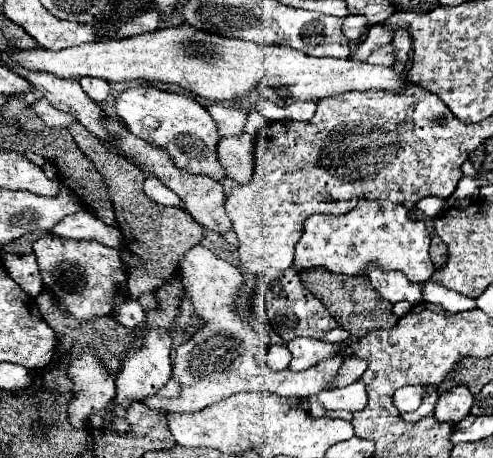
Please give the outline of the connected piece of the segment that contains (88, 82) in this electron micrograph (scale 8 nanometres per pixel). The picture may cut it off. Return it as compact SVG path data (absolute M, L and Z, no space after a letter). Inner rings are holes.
M86 77L86 79L80 79L80 85L84 89L84 93L96 101L96 103L104 103L110 95L110 85L102 79L94 79L94 77Z

